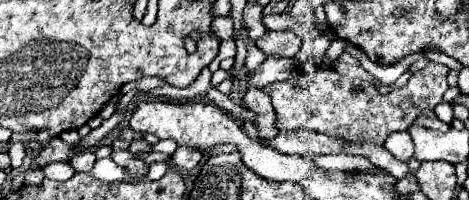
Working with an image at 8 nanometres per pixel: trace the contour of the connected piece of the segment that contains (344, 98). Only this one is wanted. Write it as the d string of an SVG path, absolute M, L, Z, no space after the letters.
M309 62L301 66L295 76L275 82L263 88L265 94L271 96L271 104L277 114L277 130L293 132L293 130L315 130L325 136L343 138L361 144L379 144L383 146L387 136L393 132L407 130L417 114L423 110L433 110L439 102L443 102L443 94L447 92L447 74L449 68L443 64L427 64L409 82L393 90L389 94L381 94L373 84L363 80L349 80L337 74L331 68L311 66Z

